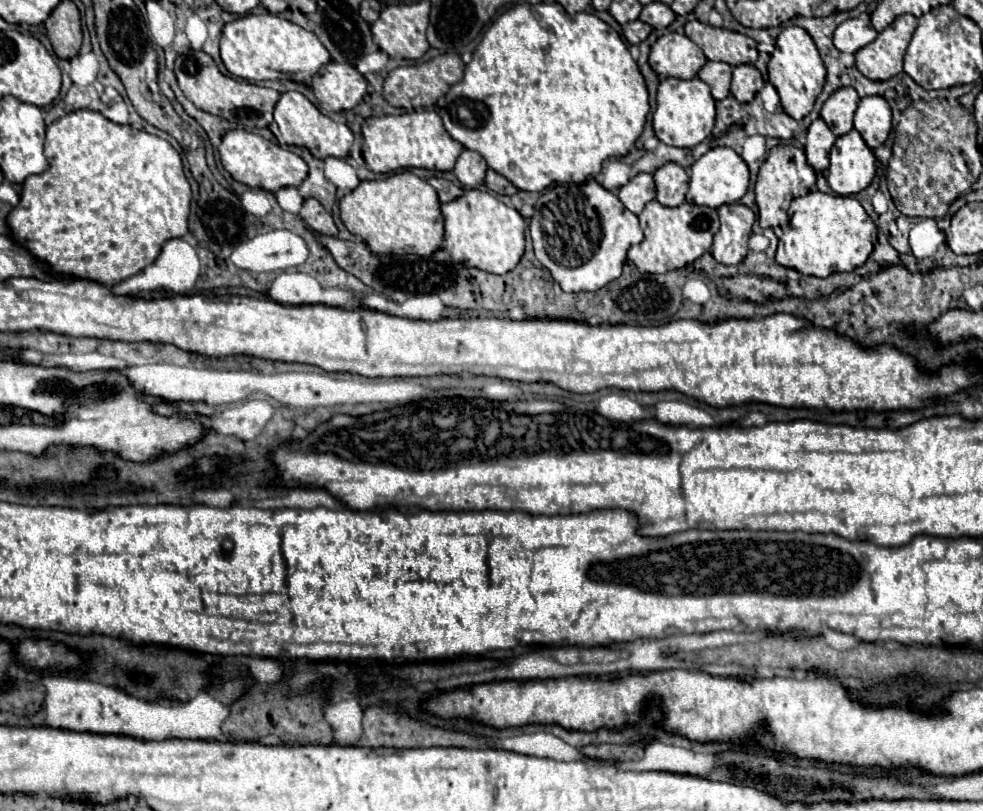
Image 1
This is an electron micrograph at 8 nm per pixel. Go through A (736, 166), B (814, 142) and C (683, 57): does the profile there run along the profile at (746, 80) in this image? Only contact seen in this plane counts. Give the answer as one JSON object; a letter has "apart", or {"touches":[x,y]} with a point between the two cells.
{"A":"apart","B":"apart","C":"apart"}

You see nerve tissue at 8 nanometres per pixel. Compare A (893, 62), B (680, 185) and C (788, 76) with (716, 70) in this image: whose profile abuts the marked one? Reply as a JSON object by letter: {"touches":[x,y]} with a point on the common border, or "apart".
{"A":"apart","B":"apart","C":"apart"}

